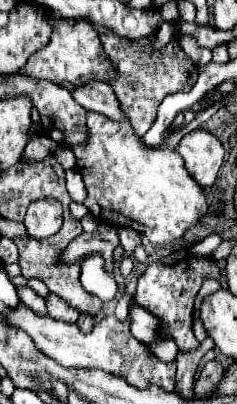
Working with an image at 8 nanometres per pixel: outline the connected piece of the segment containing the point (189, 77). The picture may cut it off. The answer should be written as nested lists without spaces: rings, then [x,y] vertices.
[[[105,32],[101,34],[101,42],[103,42],[103,48],[107,50],[107,56],[119,68],[119,78],[113,90],[137,136],[143,136],[149,130],[149,126],[155,120],[157,106],[163,102],[167,94],[183,92],[185,88],[189,88],[189,84],[195,84],[197,80],[197,66],[185,56],[177,38],[173,38],[165,48],[157,52],[149,48],[151,44],[149,38],[143,42],[129,42],[127,38],[121,38],[113,32]]]

